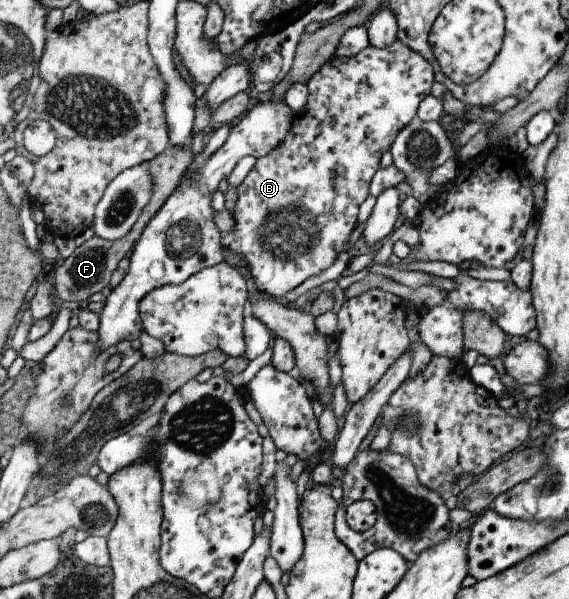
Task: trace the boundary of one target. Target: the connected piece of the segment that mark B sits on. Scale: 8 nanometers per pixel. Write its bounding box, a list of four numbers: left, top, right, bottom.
[219,39,433,297]

